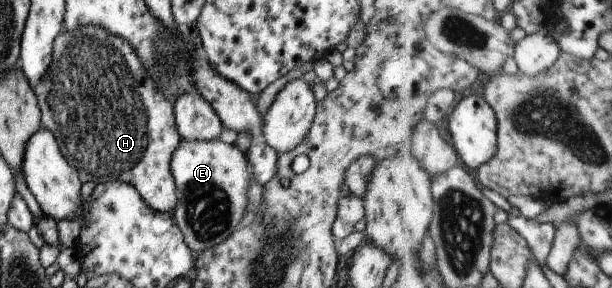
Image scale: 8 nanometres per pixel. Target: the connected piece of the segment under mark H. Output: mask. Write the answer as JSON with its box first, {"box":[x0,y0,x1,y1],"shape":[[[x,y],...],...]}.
{"box":[33,24,181,214],"shape":[[[92,24],[75,27],[72,32],[63,30],[58,34],[56,40],[54,40],[50,66],[46,74],[42,76],[40,82],[37,82],[35,86],[33,86],[33,91],[38,97],[39,107],[41,108],[41,126],[54,133],[62,154],[66,157],[66,160],[78,170],[80,182],[94,181],[100,184],[108,182],[109,180],[118,180],[120,182],[126,182],[126,184],[132,184],[132,186],[138,190],[140,196],[142,196],[142,200],[146,202],[150,208],[158,210],[158,212],[164,212],[164,214],[173,214],[178,197],[176,183],[174,182],[174,178],[172,178],[172,171],[170,170],[170,162],[174,150],[180,146],[181,136],[177,129],[173,105],[166,100],[166,96],[162,94],[162,90],[158,90],[158,86],[154,84],[154,80],[150,78],[150,74],[148,74],[146,68],[142,66],[136,50],[134,50],[134,46],[130,46],[130,42],[126,42],[123,38],[114,36],[114,34],[108,34],[106,30],[102,30],[102,28],[98,28],[98,26],[92,26]]]}

